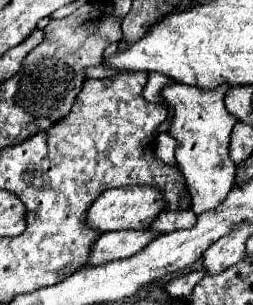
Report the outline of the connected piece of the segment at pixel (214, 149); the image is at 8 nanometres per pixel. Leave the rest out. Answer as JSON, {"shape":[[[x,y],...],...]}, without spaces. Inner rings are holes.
{"shape":[[[173,82],[173,84],[163,88],[163,98],[175,110],[173,112],[173,124],[169,128],[169,132],[177,138],[175,158],[177,158],[177,164],[179,164],[179,168],[181,168],[185,180],[187,180],[187,188],[189,188],[189,194],[191,194],[191,200],[193,200],[193,212],[197,216],[201,212],[217,208],[235,186],[235,162],[229,158],[229,136],[231,136],[231,130],[233,130],[237,118],[231,116],[227,112],[225,104],[223,104],[225,92],[227,92],[227,86],[203,90],[203,88],[195,88],[195,86],[187,86],[187,84],[179,84],[179,82]]]}

